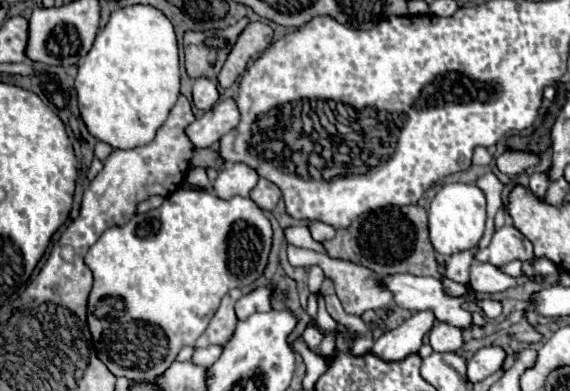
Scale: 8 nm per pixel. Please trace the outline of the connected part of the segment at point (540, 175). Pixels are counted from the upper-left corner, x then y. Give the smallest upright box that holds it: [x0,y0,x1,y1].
[528,170,552,196]

